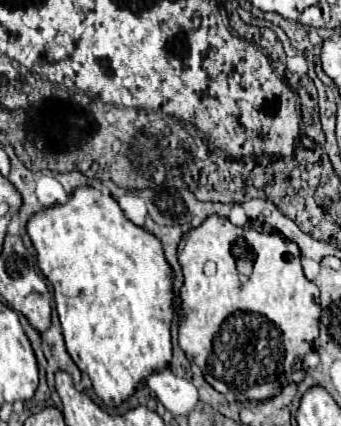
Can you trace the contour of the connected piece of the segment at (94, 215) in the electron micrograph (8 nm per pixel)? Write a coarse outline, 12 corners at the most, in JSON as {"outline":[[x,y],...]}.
{"outline":[[90,185],[26,231],[104,405],[172,359],[160,239]]}

